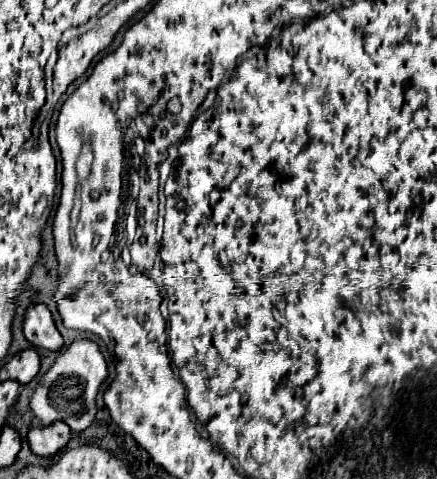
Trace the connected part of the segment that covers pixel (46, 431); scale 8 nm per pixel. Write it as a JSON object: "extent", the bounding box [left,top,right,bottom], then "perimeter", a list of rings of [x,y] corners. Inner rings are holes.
{"extent":[28,422,72,458],"perimeter":[[[56,422],[52,426],[32,426],[32,430],[28,432],[28,442],[30,448],[36,456],[40,458],[52,458],[58,452],[62,452],[68,442],[72,440],[72,432],[64,422]]]}

